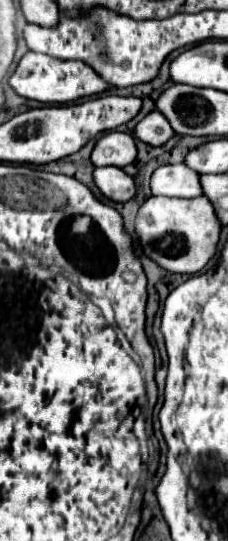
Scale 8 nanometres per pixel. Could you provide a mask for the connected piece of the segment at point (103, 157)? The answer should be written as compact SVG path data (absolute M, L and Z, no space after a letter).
M119 131L105 133L91 151L91 163L95 167L105 167L105 165L125 167L133 163L135 157L137 157L137 147L133 137Z

